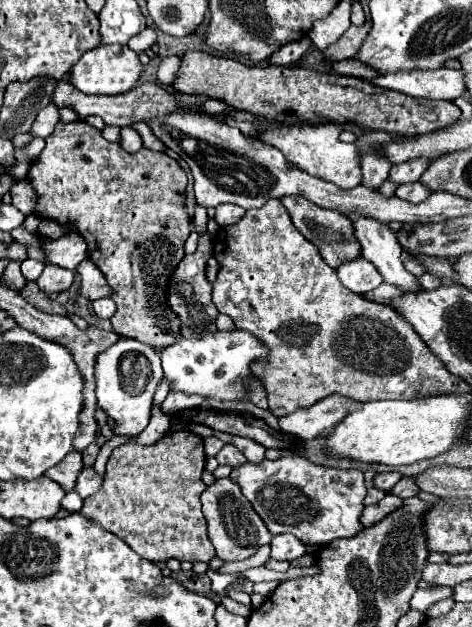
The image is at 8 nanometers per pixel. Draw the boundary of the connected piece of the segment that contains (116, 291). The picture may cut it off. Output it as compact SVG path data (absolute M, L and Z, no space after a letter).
M73 121L73 123L57 123L55 131L45 139L45 149L41 151L41 155L37 157L35 163L31 163L31 169L29 169L29 175L27 175L27 181L33 185L35 189L35 195L37 195L37 205L35 205L35 215L39 217L45 217L45 219L51 219L59 225L65 225L69 227L69 233L77 233L79 237L85 239L87 247L89 247L89 257L97 251L97 267L99 271L105 275L107 279L107 285L111 287L111 299L117 303L117 311L111 319L113 323L113 331L121 337L129 337L129 339L137 339L141 343L147 343L151 345L153 349L157 351L163 351L167 345L173 345L173 341L181 335L181 325L179 325L179 317L177 313L173 313L173 309L167 305L167 293L169 293L169 281L171 281L171 275L175 273L179 261L185 257L185 241L191 233L189 225L191 225L191 219L189 219L189 213L185 209L185 189L187 189L187 175L183 171L183 167L179 165L179 161L175 161L173 157L169 157L167 153L159 153L159 151L151 151L151 149L141 149L137 153L127 153L123 151L123 147L119 143L111 143L107 139L103 139L101 131L87 125L85 121Z

